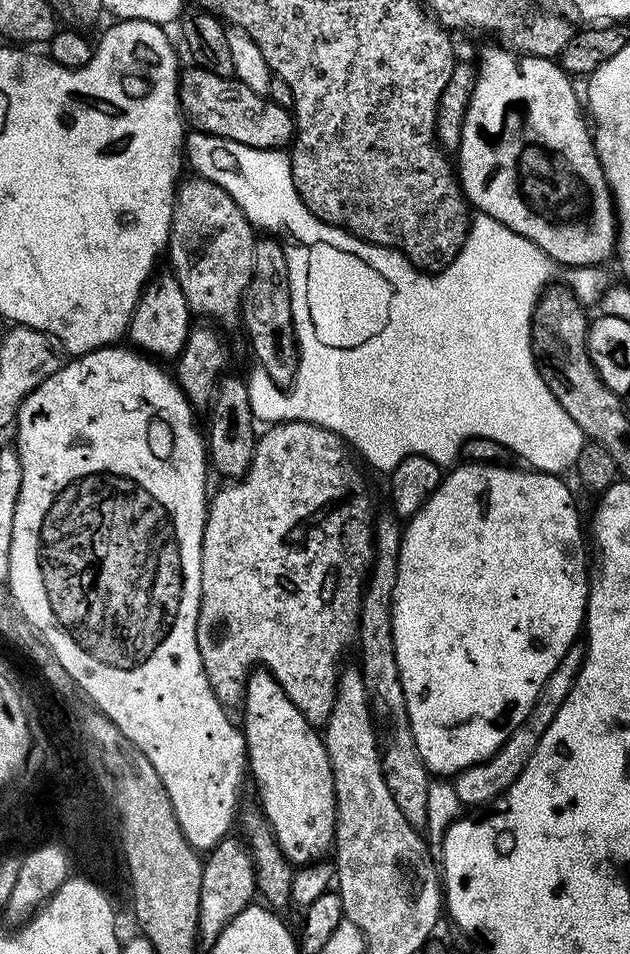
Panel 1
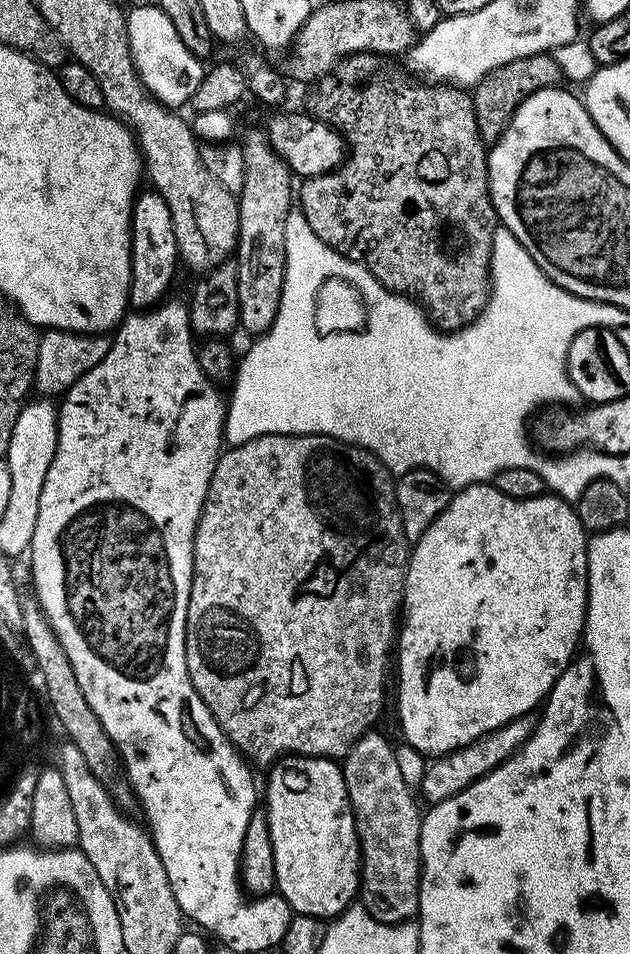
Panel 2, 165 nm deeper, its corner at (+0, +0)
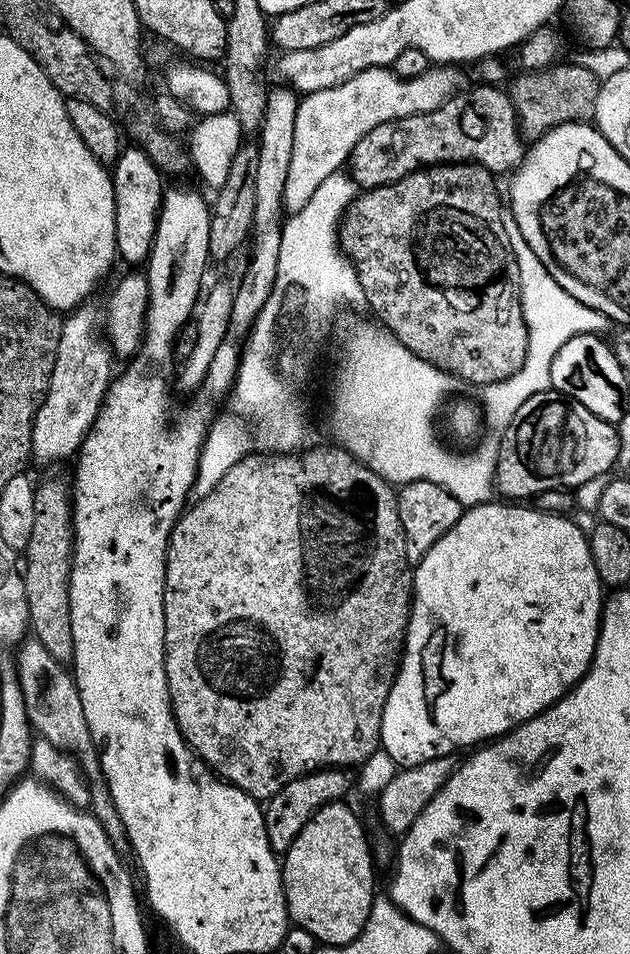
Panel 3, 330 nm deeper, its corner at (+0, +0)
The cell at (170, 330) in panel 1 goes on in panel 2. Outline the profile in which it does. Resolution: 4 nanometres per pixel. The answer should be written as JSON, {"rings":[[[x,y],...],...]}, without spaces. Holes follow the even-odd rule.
{"rings":[[[141,191],[132,201],[130,222],[132,269],[128,303],[136,310],[154,308],[171,293],[168,291],[172,288],[172,279],[176,276],[176,264],[178,268],[180,260],[180,251],[174,238],[174,218],[170,218],[170,206],[166,206],[166,198],[162,198],[160,192],[147,191]]]}

